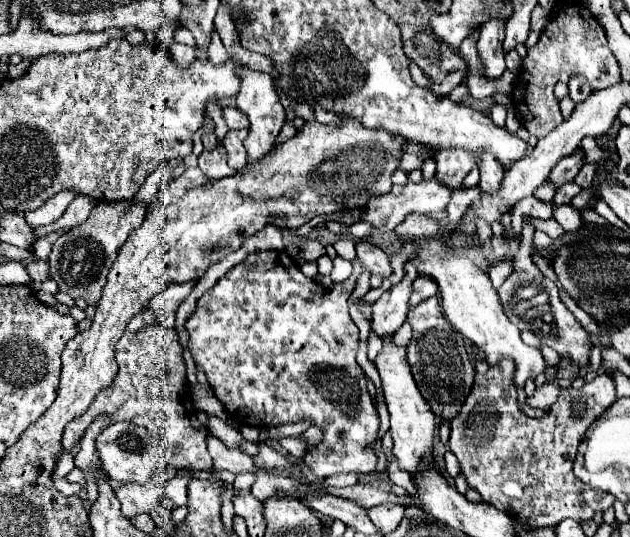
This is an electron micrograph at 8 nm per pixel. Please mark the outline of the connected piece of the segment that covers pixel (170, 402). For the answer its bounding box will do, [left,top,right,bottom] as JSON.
[62,327,212,519]

